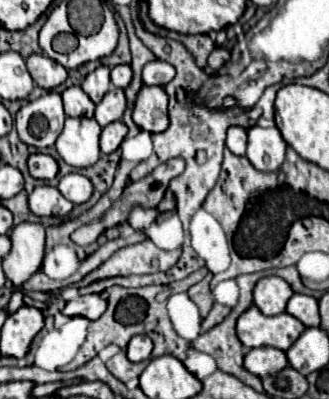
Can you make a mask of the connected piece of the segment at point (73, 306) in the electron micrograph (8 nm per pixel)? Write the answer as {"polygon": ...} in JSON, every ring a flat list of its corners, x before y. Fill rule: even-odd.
{"polygon":[[88,294,80,296,78,300,66,302,66,308,62,310,66,316,84,316,88,320,100,318,108,308,108,302,100,294]]}

